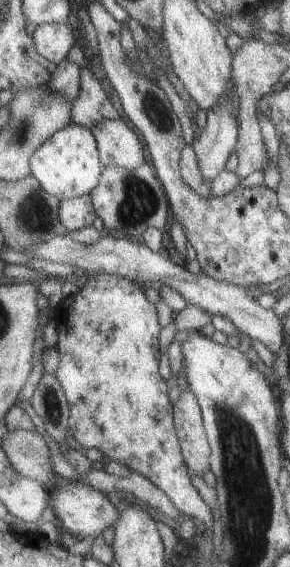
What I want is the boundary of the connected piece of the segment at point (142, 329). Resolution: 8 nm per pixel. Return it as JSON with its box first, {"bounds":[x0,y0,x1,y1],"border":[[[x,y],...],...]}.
{"bounds":[52,274,213,529],"border":[[[113,274],[99,275],[99,281],[92,282],[87,280],[85,285],[78,292],[72,293],[71,297],[56,306],[52,313],[52,319],[56,323],[56,329],[58,333],[58,341],[55,344],[56,349],[60,353],[60,362],[56,371],[59,383],[64,387],[67,399],[70,403],[70,422],[69,432],[72,441],[81,449],[94,448],[99,449],[103,455],[104,460],[119,461],[124,464],[131,472],[139,472],[148,477],[159,489],[162,489],[171,501],[175,504],[175,507],[180,511],[181,519],[191,518],[194,521],[201,523],[204,529],[212,529],[213,513],[209,509],[209,505],[201,499],[199,491],[191,485],[191,474],[188,470],[188,465],[184,460],[184,454],[182,453],[182,447],[180,446],[180,437],[176,430],[176,422],[174,421],[174,405],[171,405],[171,399],[169,399],[169,387],[167,387],[167,380],[161,377],[161,371],[159,371],[159,331],[161,331],[161,325],[159,325],[159,317],[157,317],[157,305],[151,303],[145,295],[145,290],[141,289],[135,280],[127,277],[116,276]]]}

